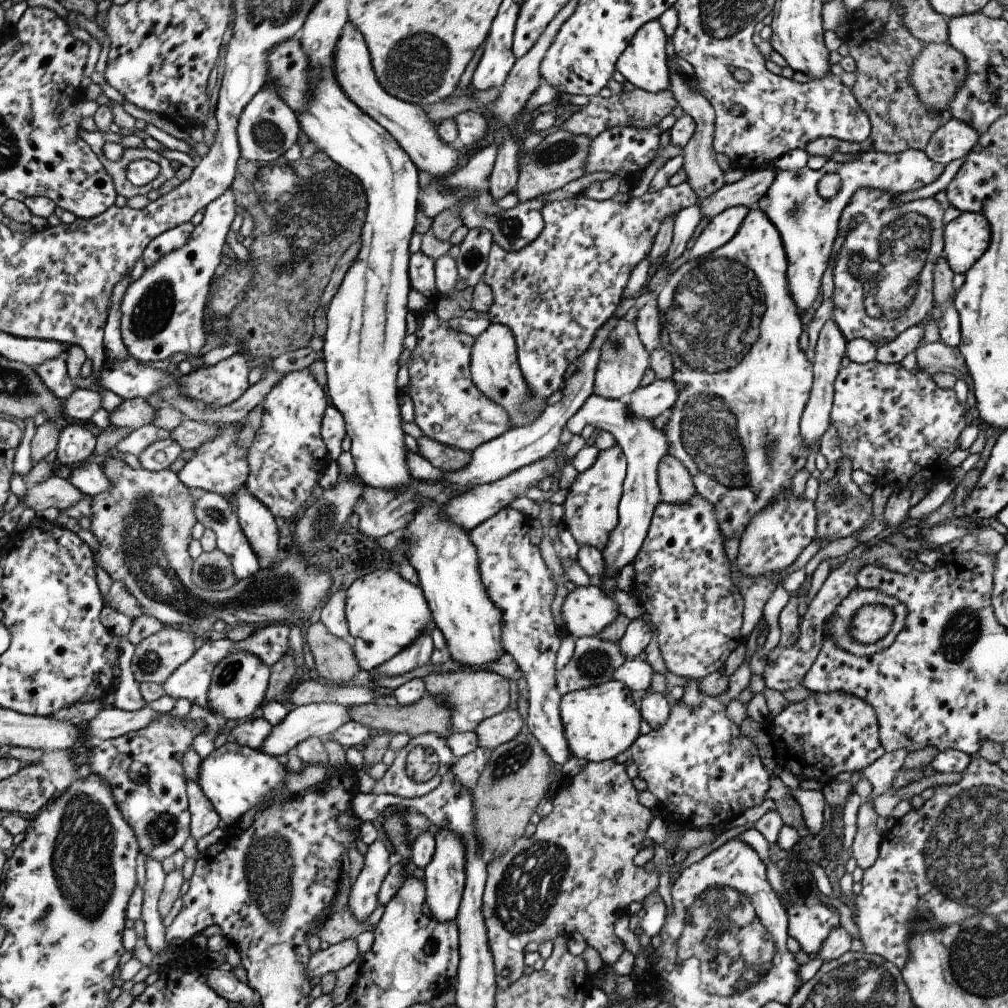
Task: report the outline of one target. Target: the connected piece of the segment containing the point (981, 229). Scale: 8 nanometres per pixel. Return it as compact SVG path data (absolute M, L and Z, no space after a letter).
M963 211L943 228L943 252L952 272L966 274L988 250L991 226L983 214Z

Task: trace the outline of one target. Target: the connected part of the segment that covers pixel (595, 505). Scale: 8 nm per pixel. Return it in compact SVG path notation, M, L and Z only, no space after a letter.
M618 444L600 451L597 461L588 470L578 473L562 504L562 520L579 546L595 546L600 550L606 546L619 521L618 507L626 473L627 458Z

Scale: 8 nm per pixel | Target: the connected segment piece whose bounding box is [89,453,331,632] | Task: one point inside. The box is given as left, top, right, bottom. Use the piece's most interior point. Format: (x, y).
(143, 522)

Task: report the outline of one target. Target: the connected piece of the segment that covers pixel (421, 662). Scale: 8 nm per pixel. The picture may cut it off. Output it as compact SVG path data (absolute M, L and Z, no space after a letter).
M424 631L419 636L419 639L402 649L394 658L373 668L369 672L370 679L374 680L379 674L396 676L405 672L412 672L412 670L430 663L430 655L433 648L435 647L430 633Z

